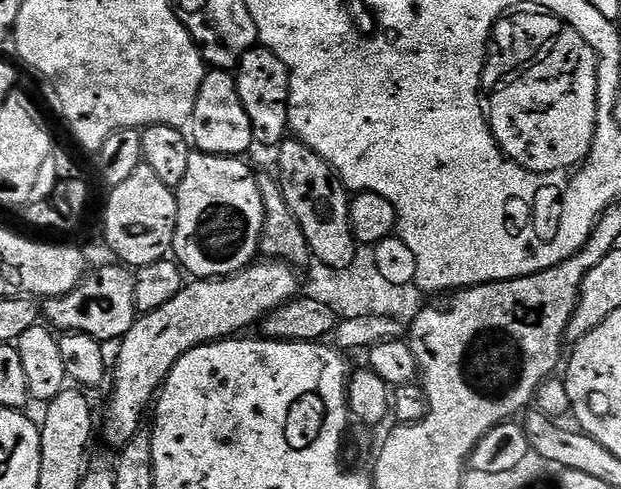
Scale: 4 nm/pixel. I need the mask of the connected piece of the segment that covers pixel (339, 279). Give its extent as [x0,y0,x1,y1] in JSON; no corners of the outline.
[305,246,423,323]

